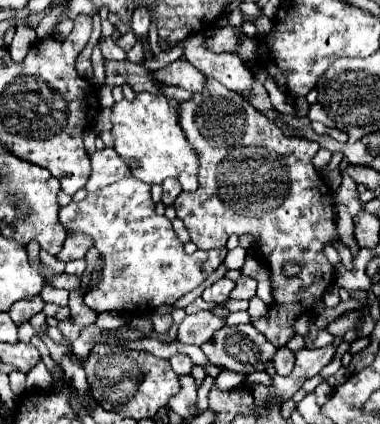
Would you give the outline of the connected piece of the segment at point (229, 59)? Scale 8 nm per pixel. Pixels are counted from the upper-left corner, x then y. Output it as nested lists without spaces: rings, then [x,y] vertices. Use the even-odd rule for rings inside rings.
[[[193,35],[185,41],[185,57],[203,75],[217,79],[227,89],[247,95],[253,85],[253,75],[245,67],[237,53],[213,53],[205,45],[201,35]]]

